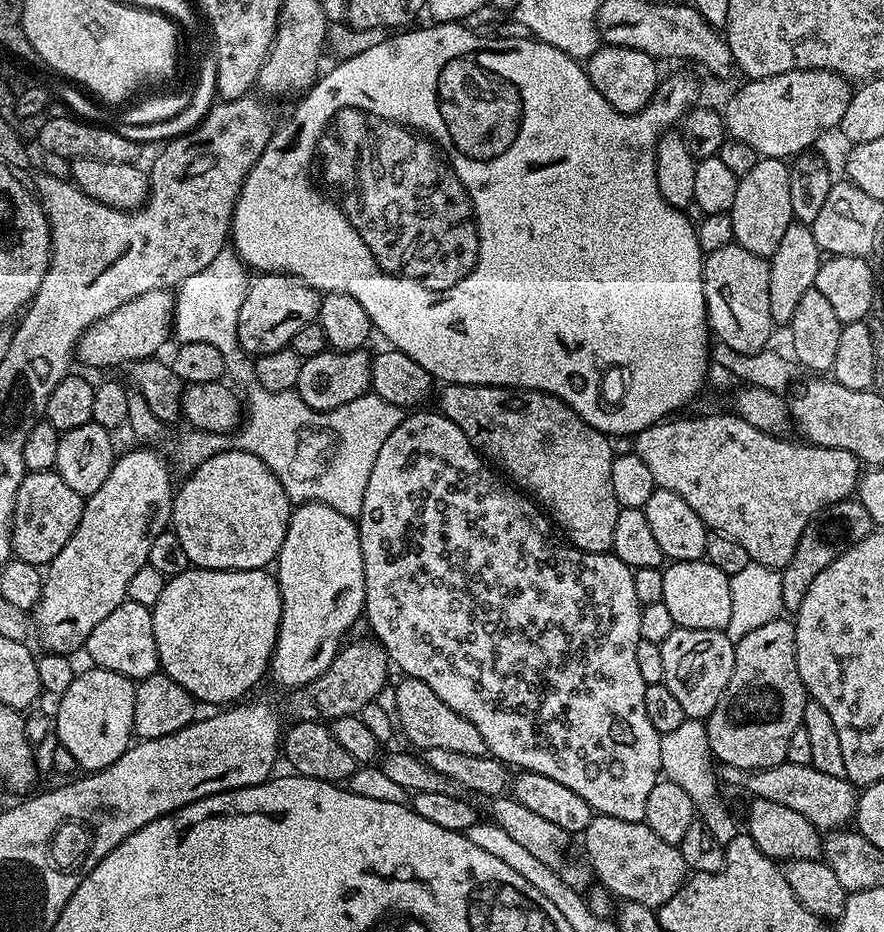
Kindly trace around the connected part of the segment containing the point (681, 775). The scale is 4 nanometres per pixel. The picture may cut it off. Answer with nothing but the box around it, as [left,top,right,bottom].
[660,718,740,847]

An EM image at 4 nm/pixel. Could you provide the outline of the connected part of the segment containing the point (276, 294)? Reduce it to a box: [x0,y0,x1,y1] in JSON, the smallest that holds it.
[238,272,321,358]

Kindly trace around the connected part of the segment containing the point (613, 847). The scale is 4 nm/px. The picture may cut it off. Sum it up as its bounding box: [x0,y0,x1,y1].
[582,815,690,907]

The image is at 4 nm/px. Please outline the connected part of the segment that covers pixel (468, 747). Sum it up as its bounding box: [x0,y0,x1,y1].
[395,678,489,755]

